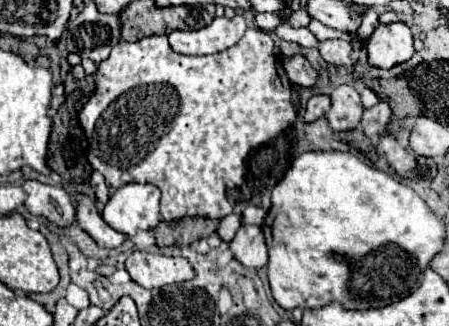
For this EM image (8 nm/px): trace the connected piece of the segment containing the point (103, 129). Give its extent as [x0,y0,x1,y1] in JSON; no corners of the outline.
[78,29,296,221]

